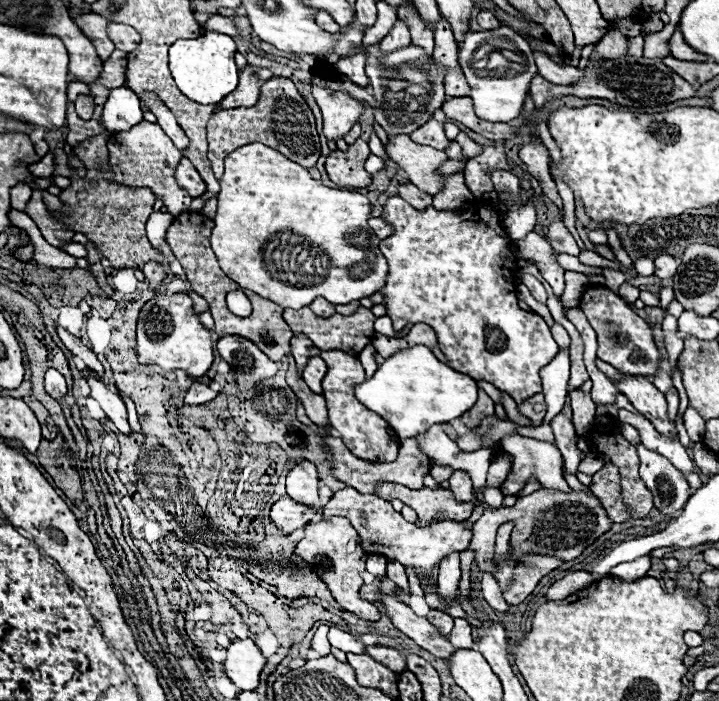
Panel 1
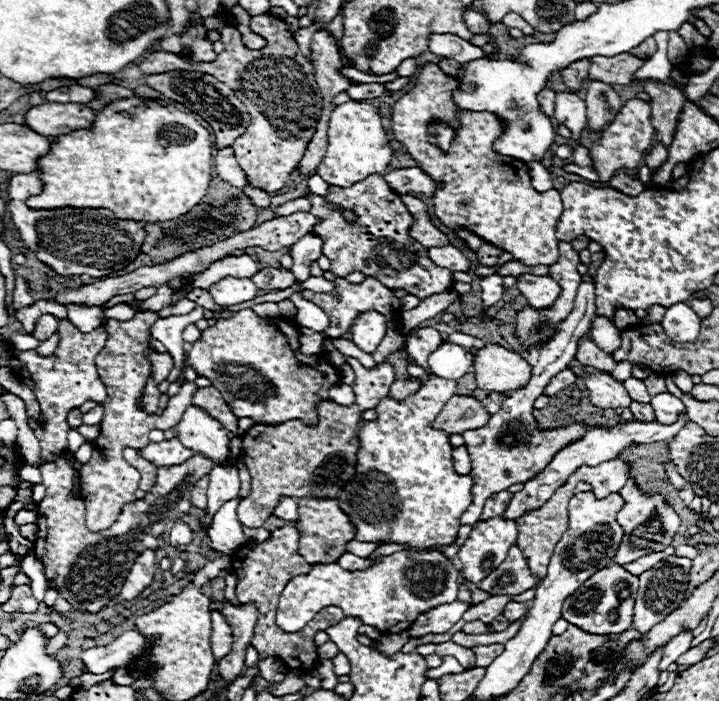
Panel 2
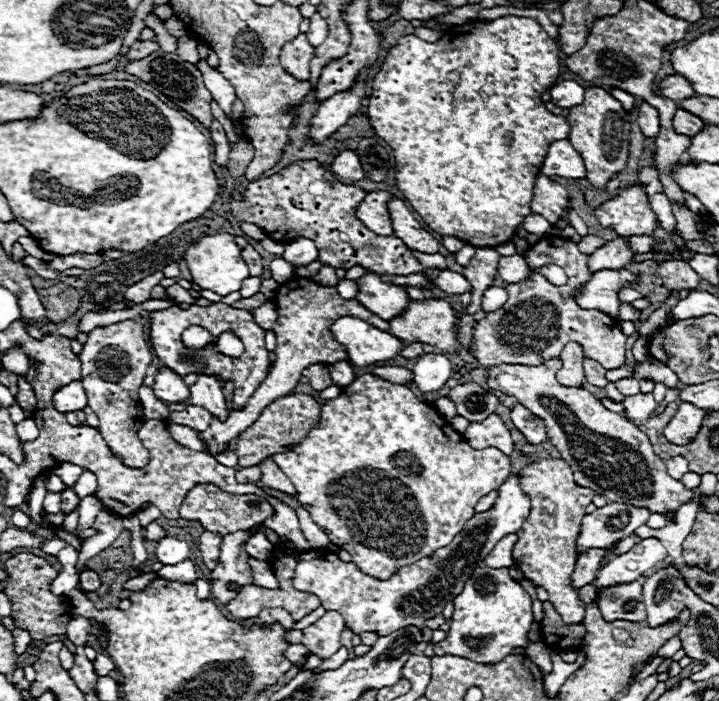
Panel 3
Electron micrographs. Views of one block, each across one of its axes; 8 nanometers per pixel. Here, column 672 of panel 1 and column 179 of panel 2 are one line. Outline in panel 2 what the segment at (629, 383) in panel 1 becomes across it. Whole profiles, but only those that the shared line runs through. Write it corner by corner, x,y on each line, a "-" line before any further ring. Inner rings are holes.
188,406
182,414
182,420
176,424
176,434
186,448
204,454
216,464
238,464
238,458
230,452
230,438
222,424
194,406

